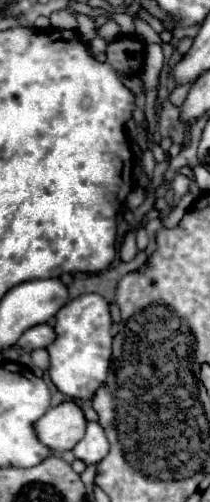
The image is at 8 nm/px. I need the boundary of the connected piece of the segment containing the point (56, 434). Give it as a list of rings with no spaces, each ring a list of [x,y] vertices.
[[[63,401],[51,407],[37,423],[37,437],[53,451],[73,449],[79,439],[83,439],[87,419],[83,409],[75,401]]]

